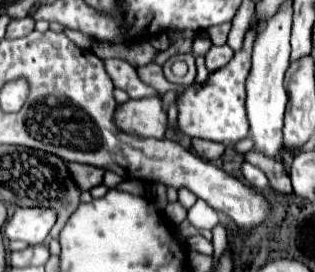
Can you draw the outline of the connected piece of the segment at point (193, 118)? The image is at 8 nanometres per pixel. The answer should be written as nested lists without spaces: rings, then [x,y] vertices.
[[[254,30],[246,32],[244,48],[234,54],[234,58],[224,66],[222,70],[216,70],[210,74],[206,84],[192,84],[186,88],[178,98],[178,126],[184,134],[192,138],[212,140],[220,144],[236,144],[238,140],[248,136],[248,120],[246,120],[246,90],[244,82],[250,74],[250,54],[252,54],[252,42],[256,38]]]

